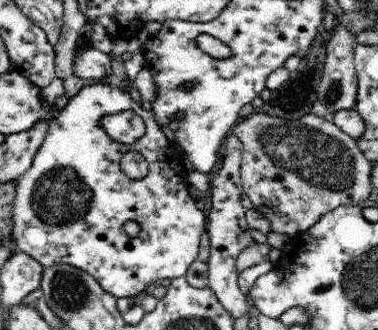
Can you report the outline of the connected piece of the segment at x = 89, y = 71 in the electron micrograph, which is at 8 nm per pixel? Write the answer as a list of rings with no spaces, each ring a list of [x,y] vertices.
[[[75,47],[73,56],[73,74],[83,80],[100,80],[104,77],[113,77],[111,54],[99,49],[88,47],[78,50]]]

